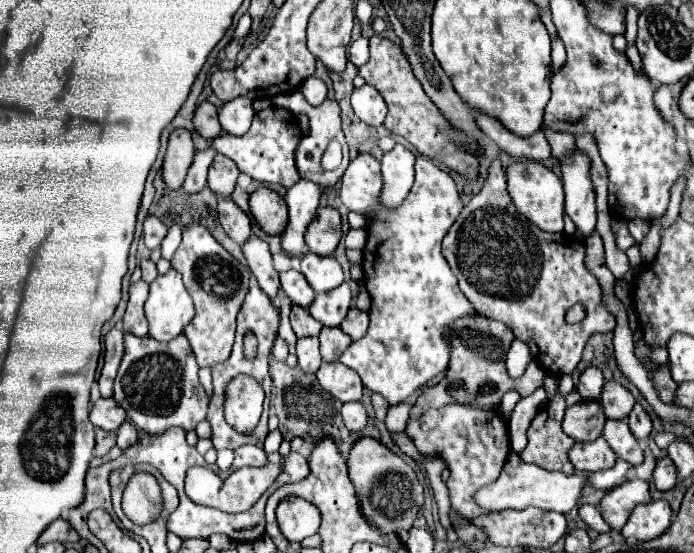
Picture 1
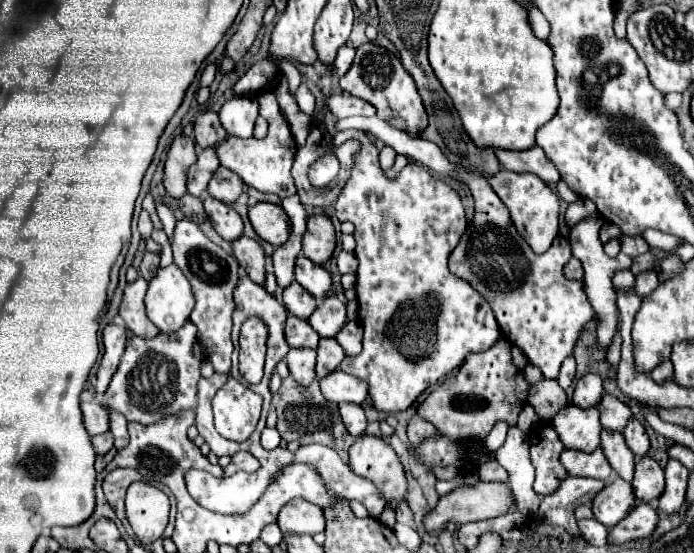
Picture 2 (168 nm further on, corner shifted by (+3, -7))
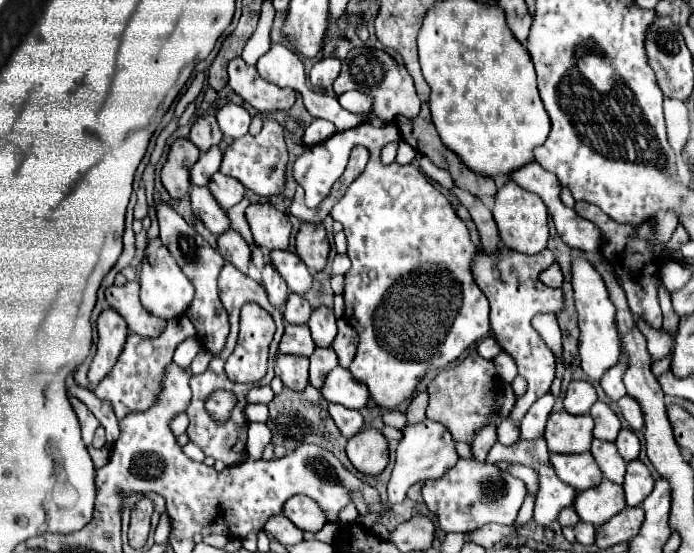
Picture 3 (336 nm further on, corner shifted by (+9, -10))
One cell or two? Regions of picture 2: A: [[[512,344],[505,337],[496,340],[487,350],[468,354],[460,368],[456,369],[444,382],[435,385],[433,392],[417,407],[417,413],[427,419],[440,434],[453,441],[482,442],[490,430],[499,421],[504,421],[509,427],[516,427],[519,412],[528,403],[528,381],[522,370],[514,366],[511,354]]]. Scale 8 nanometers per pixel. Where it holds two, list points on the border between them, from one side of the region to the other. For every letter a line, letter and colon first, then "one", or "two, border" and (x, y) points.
A: one

